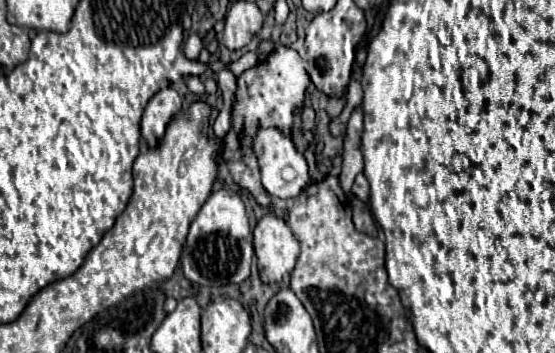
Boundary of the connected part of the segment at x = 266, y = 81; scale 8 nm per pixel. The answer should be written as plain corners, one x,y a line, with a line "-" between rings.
277,45
275,51
255,67
247,69
239,79
237,79
237,105
233,109
233,127
225,135
225,147
221,157
225,159
227,167
231,169
231,175
235,183
241,187
249,189
257,203
263,207
269,207
269,195
265,193
261,179
259,179
259,167
257,167
257,157
253,155
253,137
259,127
277,127
285,133
291,133
293,127
301,129
311,129
315,121
313,109
303,109
303,115
297,117
293,115
295,107
303,107
303,97
305,89
309,85
309,75
305,71
305,63
299,57
299,53
291,47

